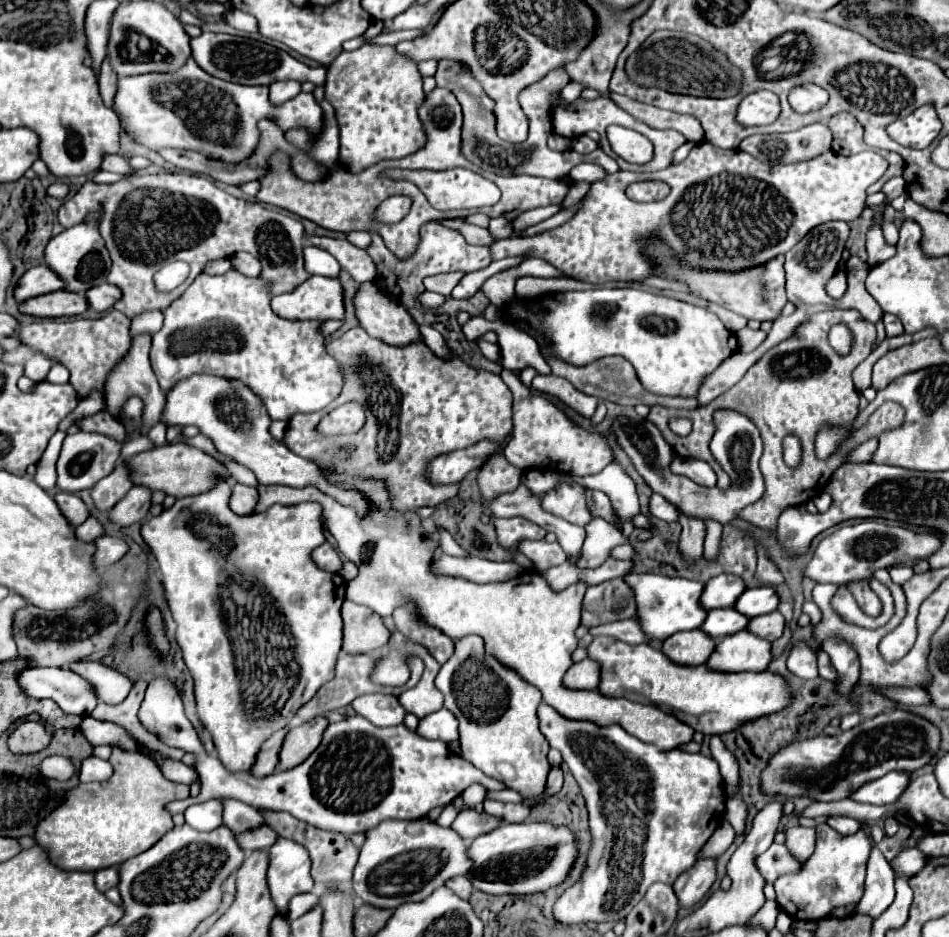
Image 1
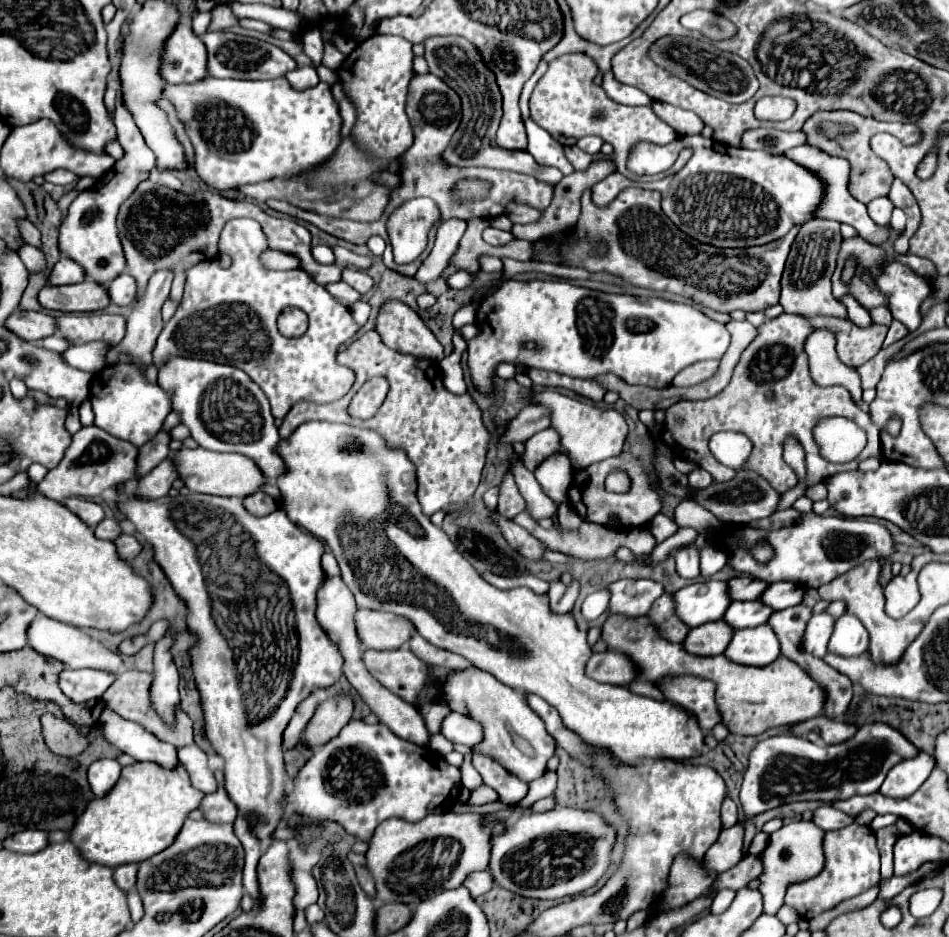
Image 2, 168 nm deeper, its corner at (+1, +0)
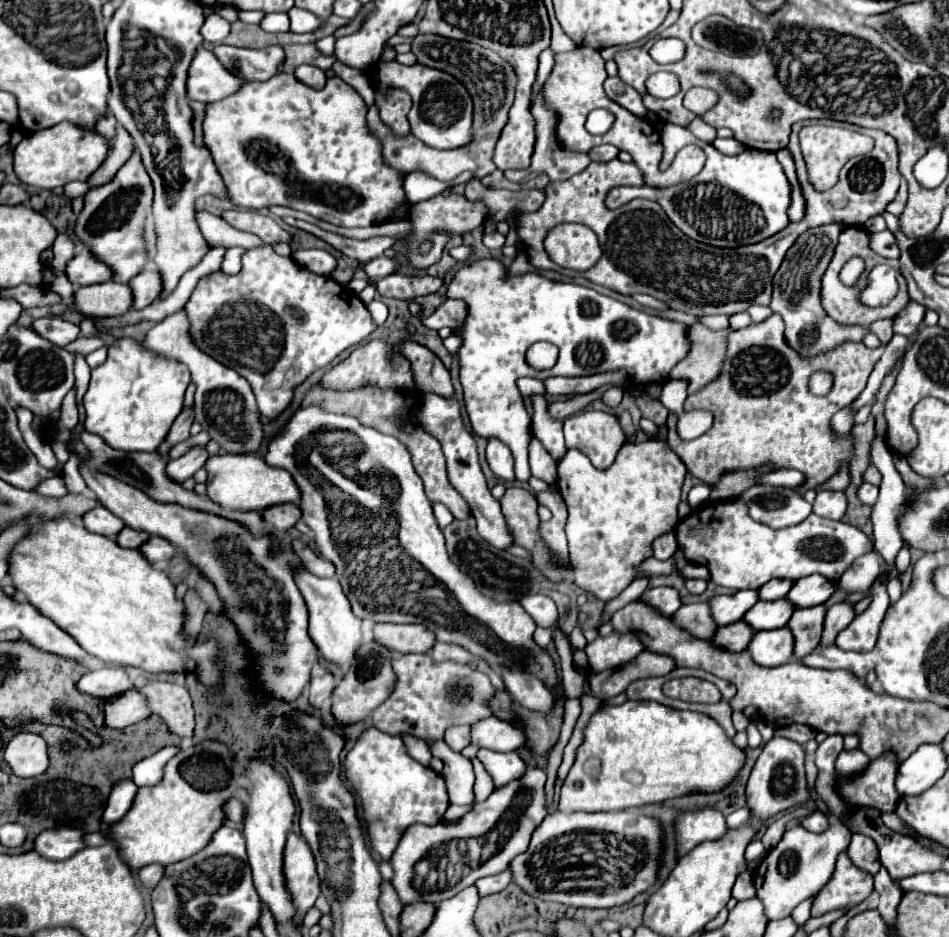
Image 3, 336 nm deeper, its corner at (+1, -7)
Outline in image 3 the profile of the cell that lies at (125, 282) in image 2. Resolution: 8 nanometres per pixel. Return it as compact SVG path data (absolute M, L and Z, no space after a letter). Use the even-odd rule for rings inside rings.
M142 270L136 278L130 280L134 292L134 310L142 310L150 306L162 294L162 276L158 270Z

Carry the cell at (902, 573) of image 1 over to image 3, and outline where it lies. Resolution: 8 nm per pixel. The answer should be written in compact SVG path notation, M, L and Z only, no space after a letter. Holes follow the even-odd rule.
M904 542L903 547L895 558L895 567L900 573L904 572L911 563L911 554L908 551L910 551L910 546L907 542Z

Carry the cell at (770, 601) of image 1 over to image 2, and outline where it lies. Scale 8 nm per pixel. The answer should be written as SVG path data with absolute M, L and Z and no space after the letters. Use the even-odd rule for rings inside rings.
M770 583L766 587L766 591L760 595L760 601L764 605L768 605L774 611L786 609L786 607L794 607L802 601L804 595L804 587L798 583Z

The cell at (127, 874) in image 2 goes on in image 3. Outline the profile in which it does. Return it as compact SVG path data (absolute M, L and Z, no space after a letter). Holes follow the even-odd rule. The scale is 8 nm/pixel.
M150 864L140 870L140 880L148 890L154 890L156 884L164 878L164 866L162 864Z

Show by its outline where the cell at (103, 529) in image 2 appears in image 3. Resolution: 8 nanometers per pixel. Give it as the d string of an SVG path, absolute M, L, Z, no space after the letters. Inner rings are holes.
M126 526L126 528L116 536L116 542L120 542L120 546L124 546L124 548L140 548L148 538L150 538L148 532L132 530L132 528Z

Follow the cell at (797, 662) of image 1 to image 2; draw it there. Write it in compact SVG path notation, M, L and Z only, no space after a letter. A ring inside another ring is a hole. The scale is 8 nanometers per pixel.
M828 613L814 615L808 621L808 627L804 631L800 649L804 653L810 653L810 655L818 657L818 659L824 659L826 647L828 647L828 639L832 635L832 625L834 625L834 617L830 617Z

